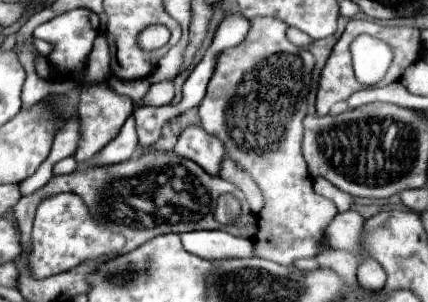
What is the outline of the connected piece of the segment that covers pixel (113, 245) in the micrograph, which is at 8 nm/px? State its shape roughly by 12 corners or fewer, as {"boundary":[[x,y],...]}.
{"boundary":[[82,197],[36,209],[30,269],[38,277],[116,255],[124,237]]}

